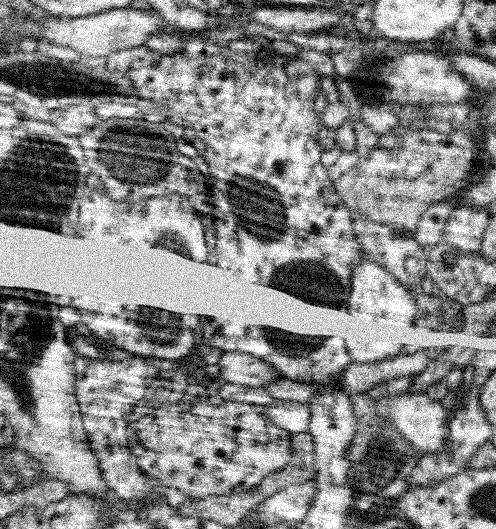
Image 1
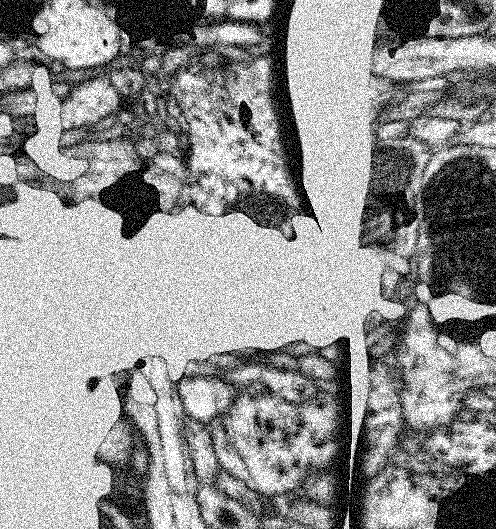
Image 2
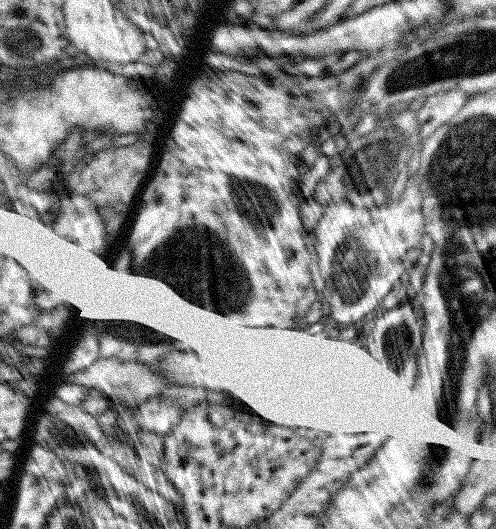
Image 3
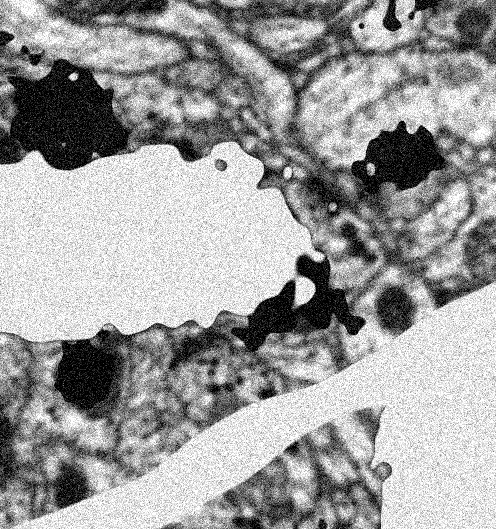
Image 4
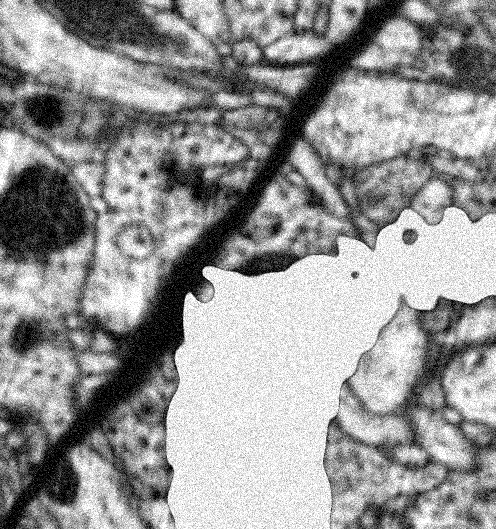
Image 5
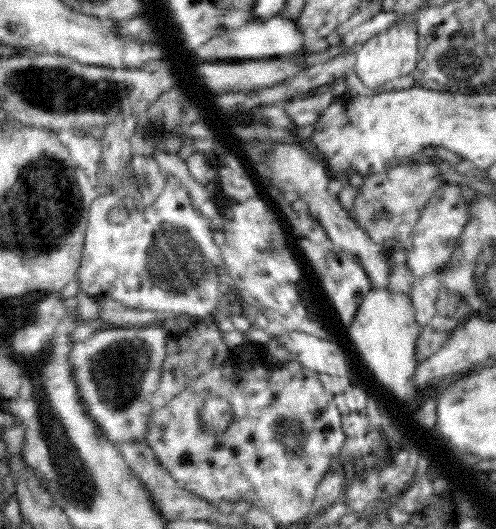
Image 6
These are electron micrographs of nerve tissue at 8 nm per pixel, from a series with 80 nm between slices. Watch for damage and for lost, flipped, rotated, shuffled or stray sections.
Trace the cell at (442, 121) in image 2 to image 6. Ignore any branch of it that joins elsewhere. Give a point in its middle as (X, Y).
(86, 153)

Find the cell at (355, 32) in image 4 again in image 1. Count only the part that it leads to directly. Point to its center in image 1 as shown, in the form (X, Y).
(426, 5)

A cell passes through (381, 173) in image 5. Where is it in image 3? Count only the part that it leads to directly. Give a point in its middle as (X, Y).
(134, 175)

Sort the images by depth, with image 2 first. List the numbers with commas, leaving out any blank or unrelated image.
2, 1, 3, 6, 5, 4

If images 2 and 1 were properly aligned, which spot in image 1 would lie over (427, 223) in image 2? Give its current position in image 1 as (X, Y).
(71, 201)

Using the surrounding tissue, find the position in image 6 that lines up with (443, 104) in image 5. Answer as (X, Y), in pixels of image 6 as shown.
(438, 111)

